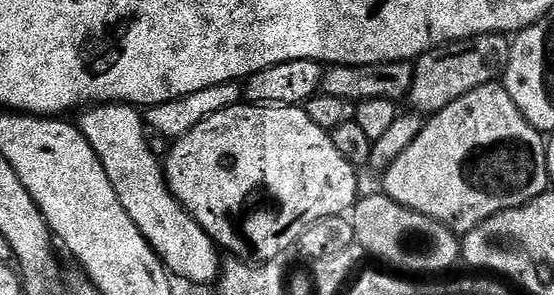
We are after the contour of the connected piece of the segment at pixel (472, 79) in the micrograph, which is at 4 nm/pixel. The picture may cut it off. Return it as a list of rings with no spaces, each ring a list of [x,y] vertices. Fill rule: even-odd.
[[[479,34],[473,38],[463,38],[460,42],[445,42],[443,46],[428,50],[415,59],[412,68],[414,80],[407,97],[407,101],[412,102],[411,109],[421,116],[440,114],[442,108],[454,104],[458,96],[466,96],[466,92],[474,92],[474,88],[482,88],[482,84],[500,82],[510,64],[511,51],[511,41],[503,34]]]

